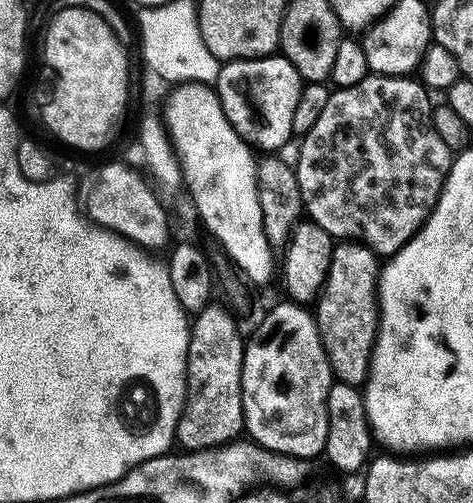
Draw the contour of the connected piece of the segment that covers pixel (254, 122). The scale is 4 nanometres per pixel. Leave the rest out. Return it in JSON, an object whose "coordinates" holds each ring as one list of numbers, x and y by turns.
{"coordinates":[[280,54,260,56,258,60,230,60,222,63,221,72,215,81,215,91,221,99,223,114,227,114,245,143,257,150,281,150,288,140,294,139,291,120,295,118,295,106,299,103,302,87,303,81,295,66,291,66,291,62,287,62]]}

